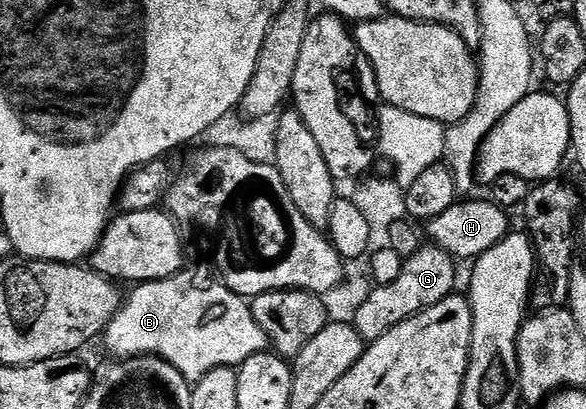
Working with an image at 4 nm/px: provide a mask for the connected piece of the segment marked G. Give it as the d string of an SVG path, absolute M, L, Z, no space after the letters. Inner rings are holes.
M431 243L421 244L415 255L405 260L402 271L394 283L376 285L369 291L369 297L350 324L358 331L358 335L365 343L382 339L386 331L398 327L406 319L418 315L423 309L434 307L434 303L442 303L442 299L453 296L456 285L457 262L444 249Z

